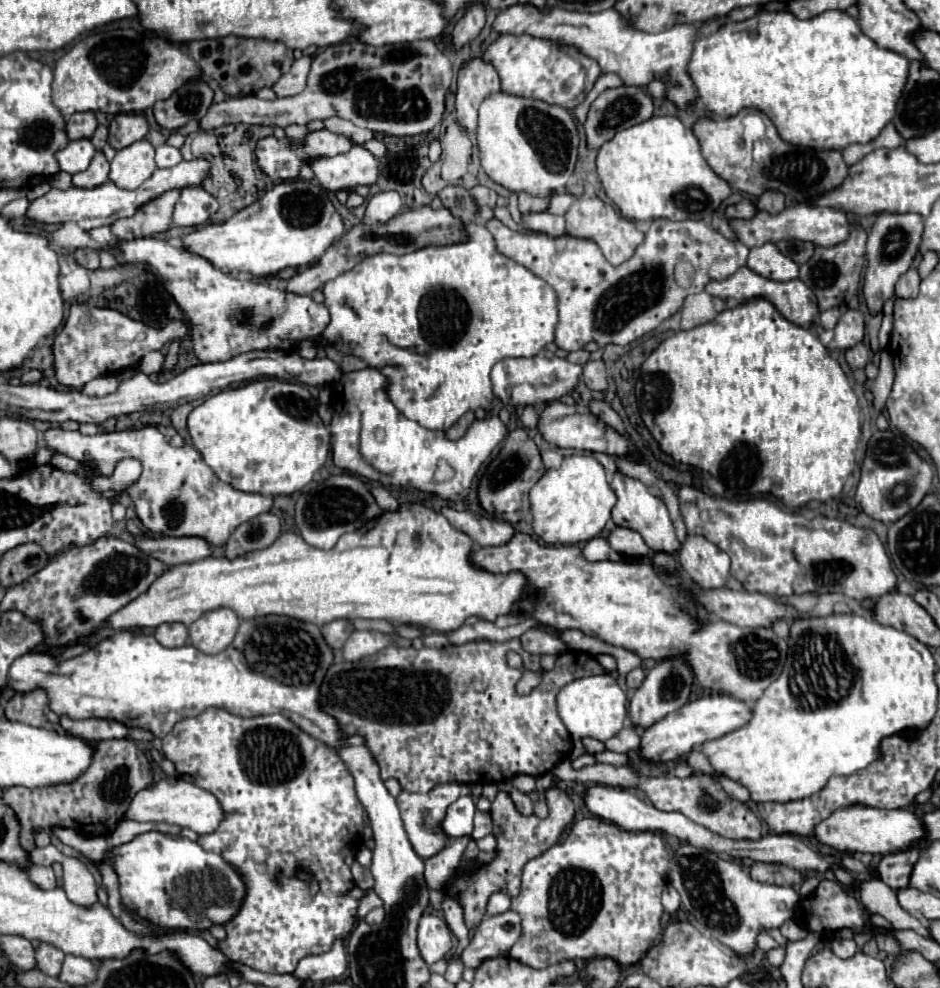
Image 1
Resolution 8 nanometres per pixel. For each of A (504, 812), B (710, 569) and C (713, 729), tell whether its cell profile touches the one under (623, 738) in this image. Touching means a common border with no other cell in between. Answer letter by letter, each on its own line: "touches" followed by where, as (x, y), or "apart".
A: apart
B: apart
C: touches (640, 740)

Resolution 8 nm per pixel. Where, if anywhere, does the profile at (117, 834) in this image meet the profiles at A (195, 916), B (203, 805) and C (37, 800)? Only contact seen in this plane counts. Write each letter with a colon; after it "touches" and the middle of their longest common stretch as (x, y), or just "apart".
A: touches (133, 837)
B: touches (140, 821)
C: touches (114, 827)

